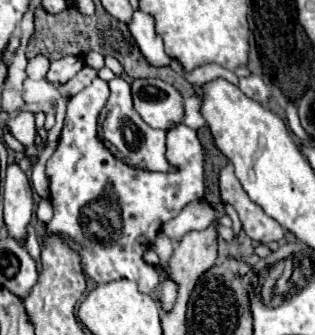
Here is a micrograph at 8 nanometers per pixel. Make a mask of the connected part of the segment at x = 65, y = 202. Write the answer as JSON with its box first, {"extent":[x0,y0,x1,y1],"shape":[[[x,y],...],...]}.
{"extent":[46,78,204,294],"shape":[[[96,78],[90,86],[86,86],[80,94],[72,96],[66,106],[64,128],[60,134],[60,142],[56,152],[46,162],[46,176],[50,180],[50,202],[54,206],[54,218],[46,224],[50,232],[64,234],[68,242],[80,252],[84,260],[86,274],[96,280],[98,284],[114,282],[114,280],[134,280],[140,284],[144,294],[152,294],[158,286],[160,272],[156,266],[150,266],[142,260],[142,254],[150,248],[156,234],[162,230],[164,222],[172,220],[186,204],[198,202],[204,196],[204,170],[202,170],[202,146],[198,142],[196,130],[188,128],[186,124],[178,124],[176,128],[168,130],[168,150],[166,160],[174,170],[168,172],[150,172],[142,168],[128,166],[126,162],[114,158],[114,154],[102,144],[98,138],[98,114],[108,100],[108,82]]]}

